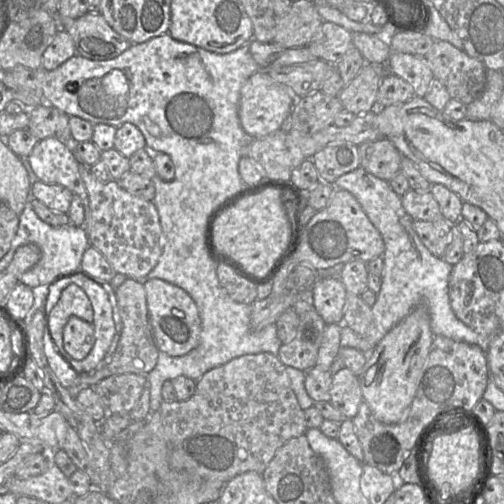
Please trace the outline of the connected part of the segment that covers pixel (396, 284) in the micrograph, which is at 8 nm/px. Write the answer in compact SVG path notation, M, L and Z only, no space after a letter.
M359 167L351 172L343 174L337 178L334 184L342 188L357 199L366 215L373 223L373 225L380 232L385 250L382 255L384 261L383 273L381 275L381 289L377 293L377 299L373 306L371 306L373 321L365 335L360 335L353 331L343 320L340 323L340 345L341 348L351 347L355 348L365 354L370 353L379 341L402 319L409 315L417 306L424 305L430 315L431 329L435 336L444 336L459 342L466 342L477 345L487 352L490 342L496 335L483 335L477 333L472 328L467 326L459 320L452 310L449 299L449 278L452 271L452 265L443 259L433 255L420 241L419 237L412 228L412 218L404 210L401 202L401 196L397 195L390 187L388 181L377 178L370 174L362 167Z

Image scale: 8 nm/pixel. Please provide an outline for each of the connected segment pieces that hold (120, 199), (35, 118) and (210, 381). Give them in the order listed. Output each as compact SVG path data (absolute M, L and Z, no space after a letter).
M81 162L80 174L90 203L87 235L90 245L97 248L109 261L116 273L144 283L150 271L157 265L162 253L161 224L157 208L152 201L132 195L119 186L117 180L102 182Z
M42 105L35 108L24 107L23 112L26 112L30 119L27 130L39 140L57 138L75 152L77 141L71 136L69 115L55 107Z
M271 353L247 354L230 360L229 362L207 371L196 383L194 395L185 401L165 402L161 404L161 413L164 432L168 447L168 463L176 471L184 472L191 478L201 478L206 482L220 482L222 489L225 484L237 475L246 472L257 472L262 474L273 459L276 451L288 440L305 435L307 425L305 423L304 410L300 407L295 392L291 386L291 380L285 366L277 355Z

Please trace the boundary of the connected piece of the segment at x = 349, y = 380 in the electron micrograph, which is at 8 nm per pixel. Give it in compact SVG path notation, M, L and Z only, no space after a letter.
M347 368L339 370L332 376L330 396L330 403L346 419L353 419L363 402L359 377Z

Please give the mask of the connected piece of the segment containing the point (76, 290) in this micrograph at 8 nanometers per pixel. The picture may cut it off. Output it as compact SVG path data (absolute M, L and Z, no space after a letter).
M69 284L61 293L47 318L47 327L60 354L67 354L63 347L63 330L72 316L92 323L94 318L91 301L85 291L75 284Z

